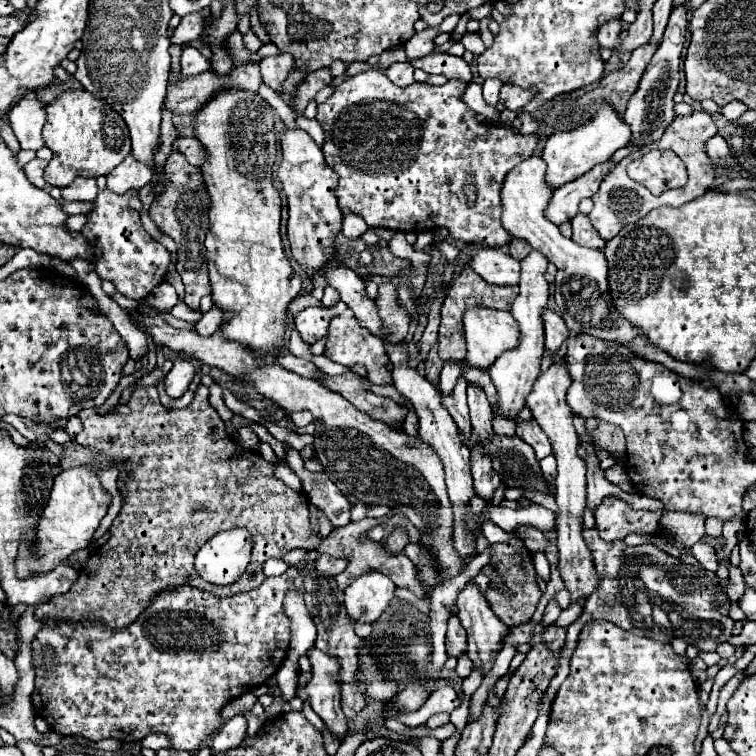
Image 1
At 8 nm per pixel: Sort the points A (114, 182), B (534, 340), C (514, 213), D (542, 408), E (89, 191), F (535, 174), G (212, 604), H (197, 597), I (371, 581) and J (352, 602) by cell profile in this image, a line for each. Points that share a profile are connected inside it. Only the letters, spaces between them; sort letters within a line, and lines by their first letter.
A
B
C F
D
E
G H
I J

